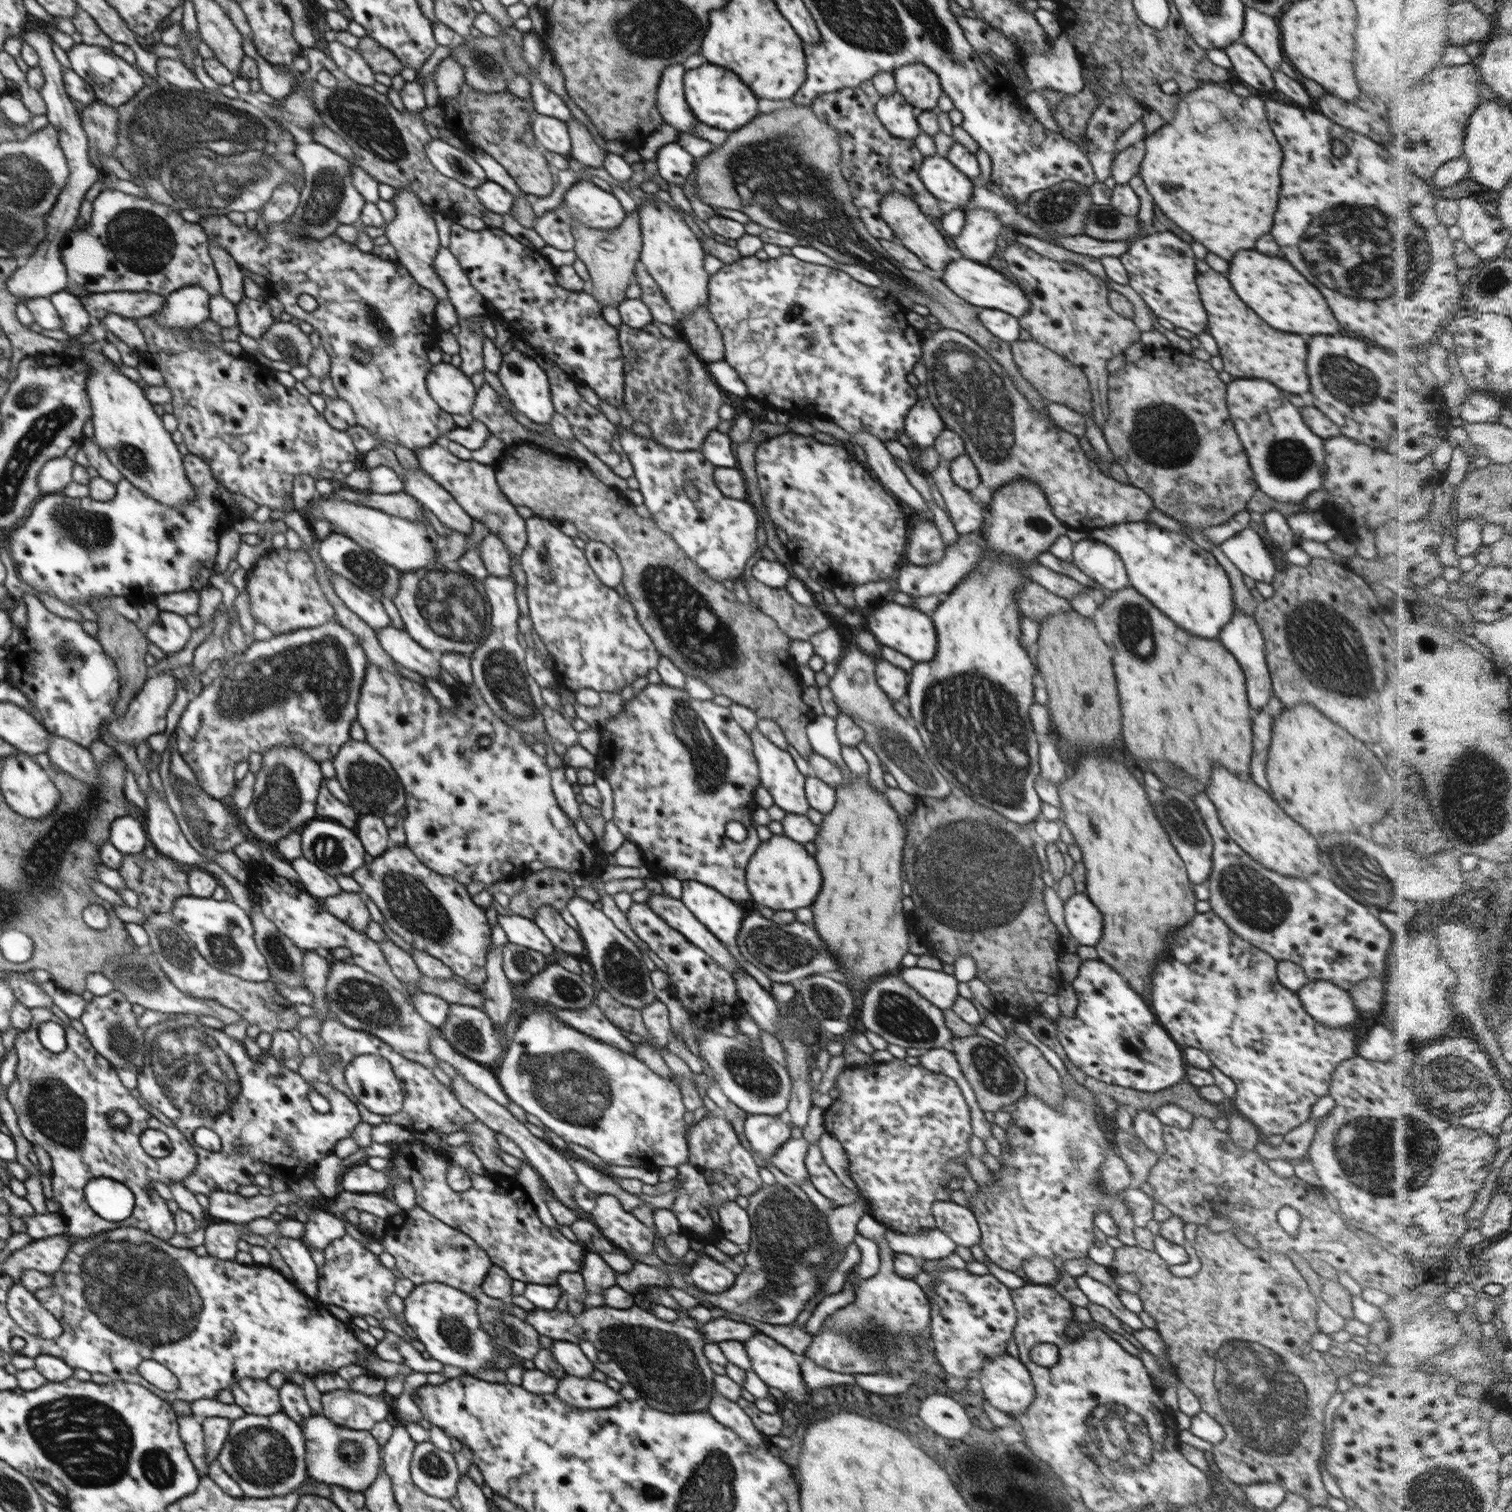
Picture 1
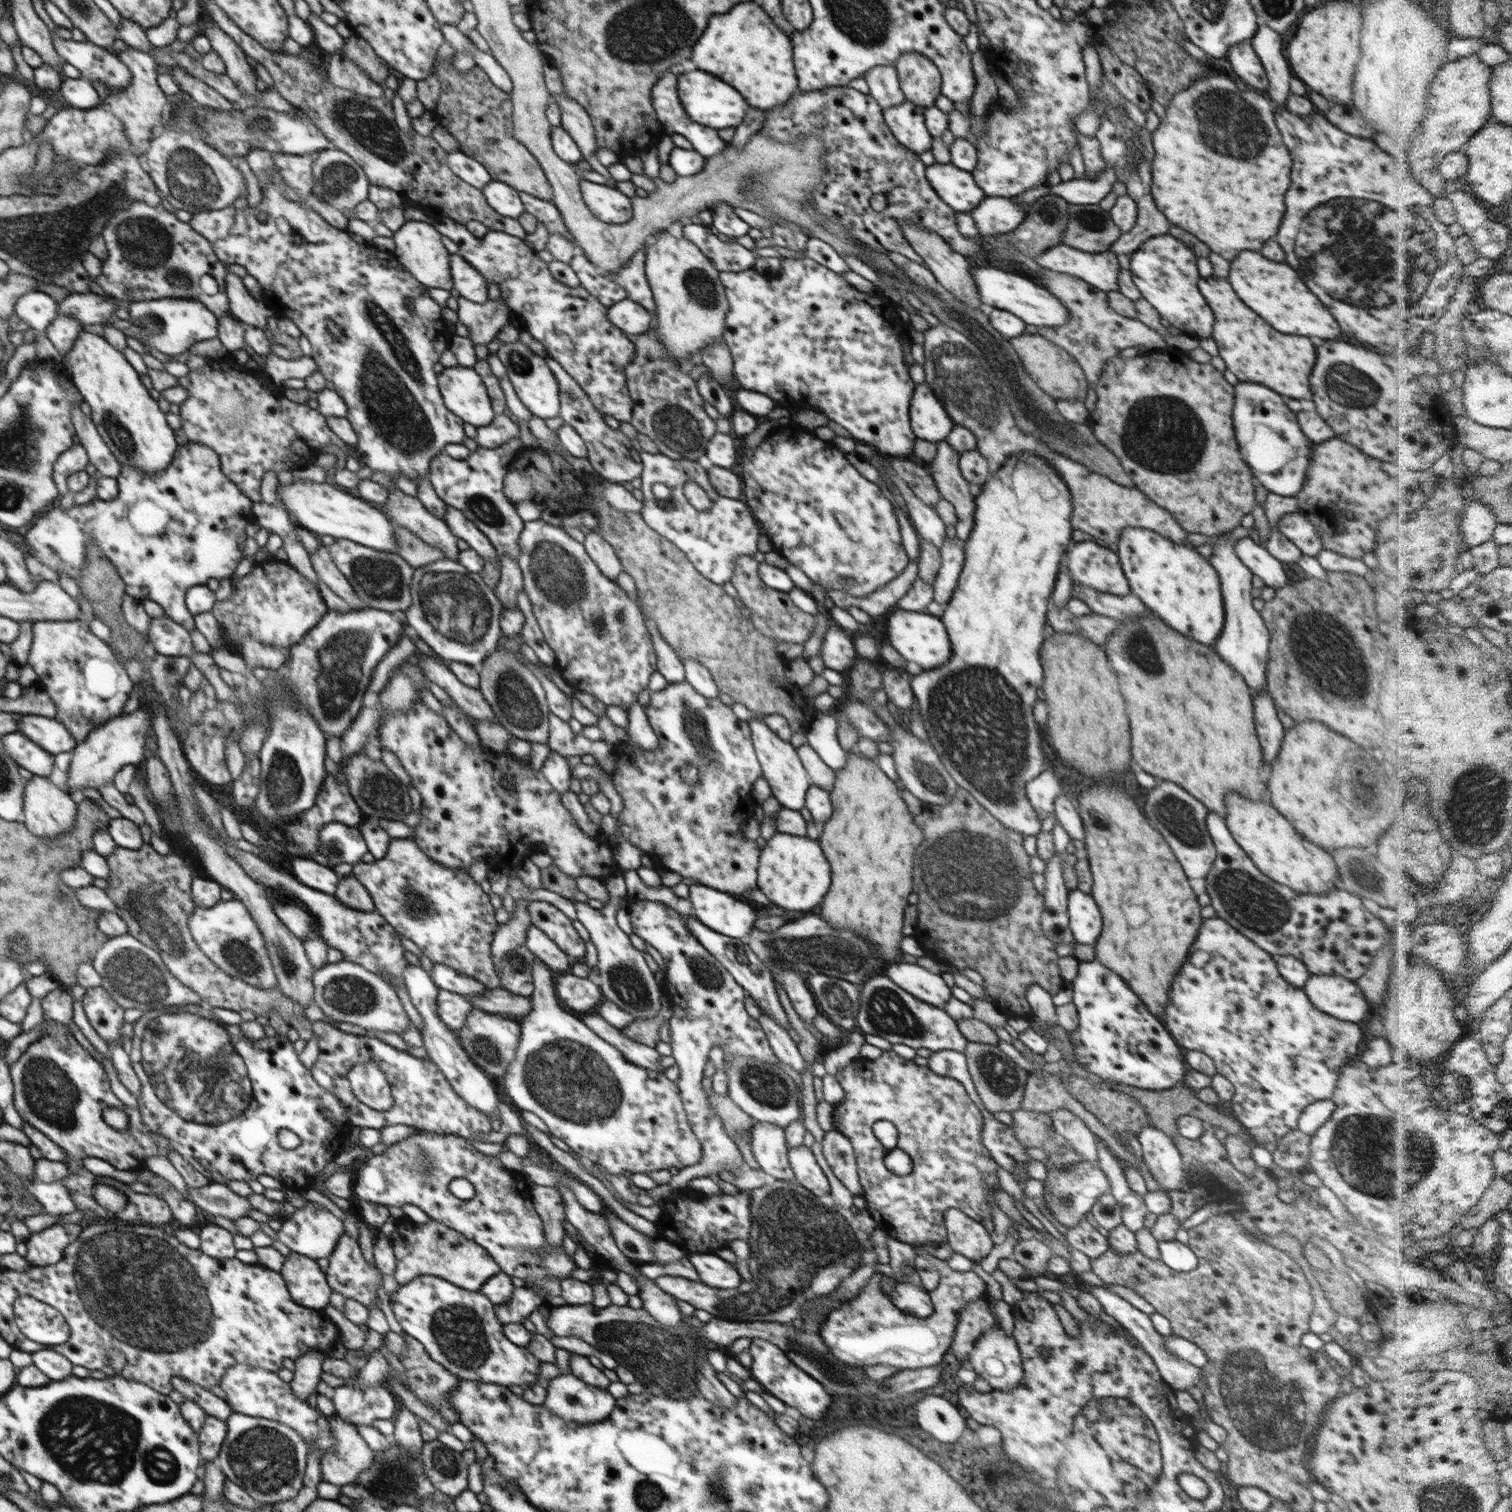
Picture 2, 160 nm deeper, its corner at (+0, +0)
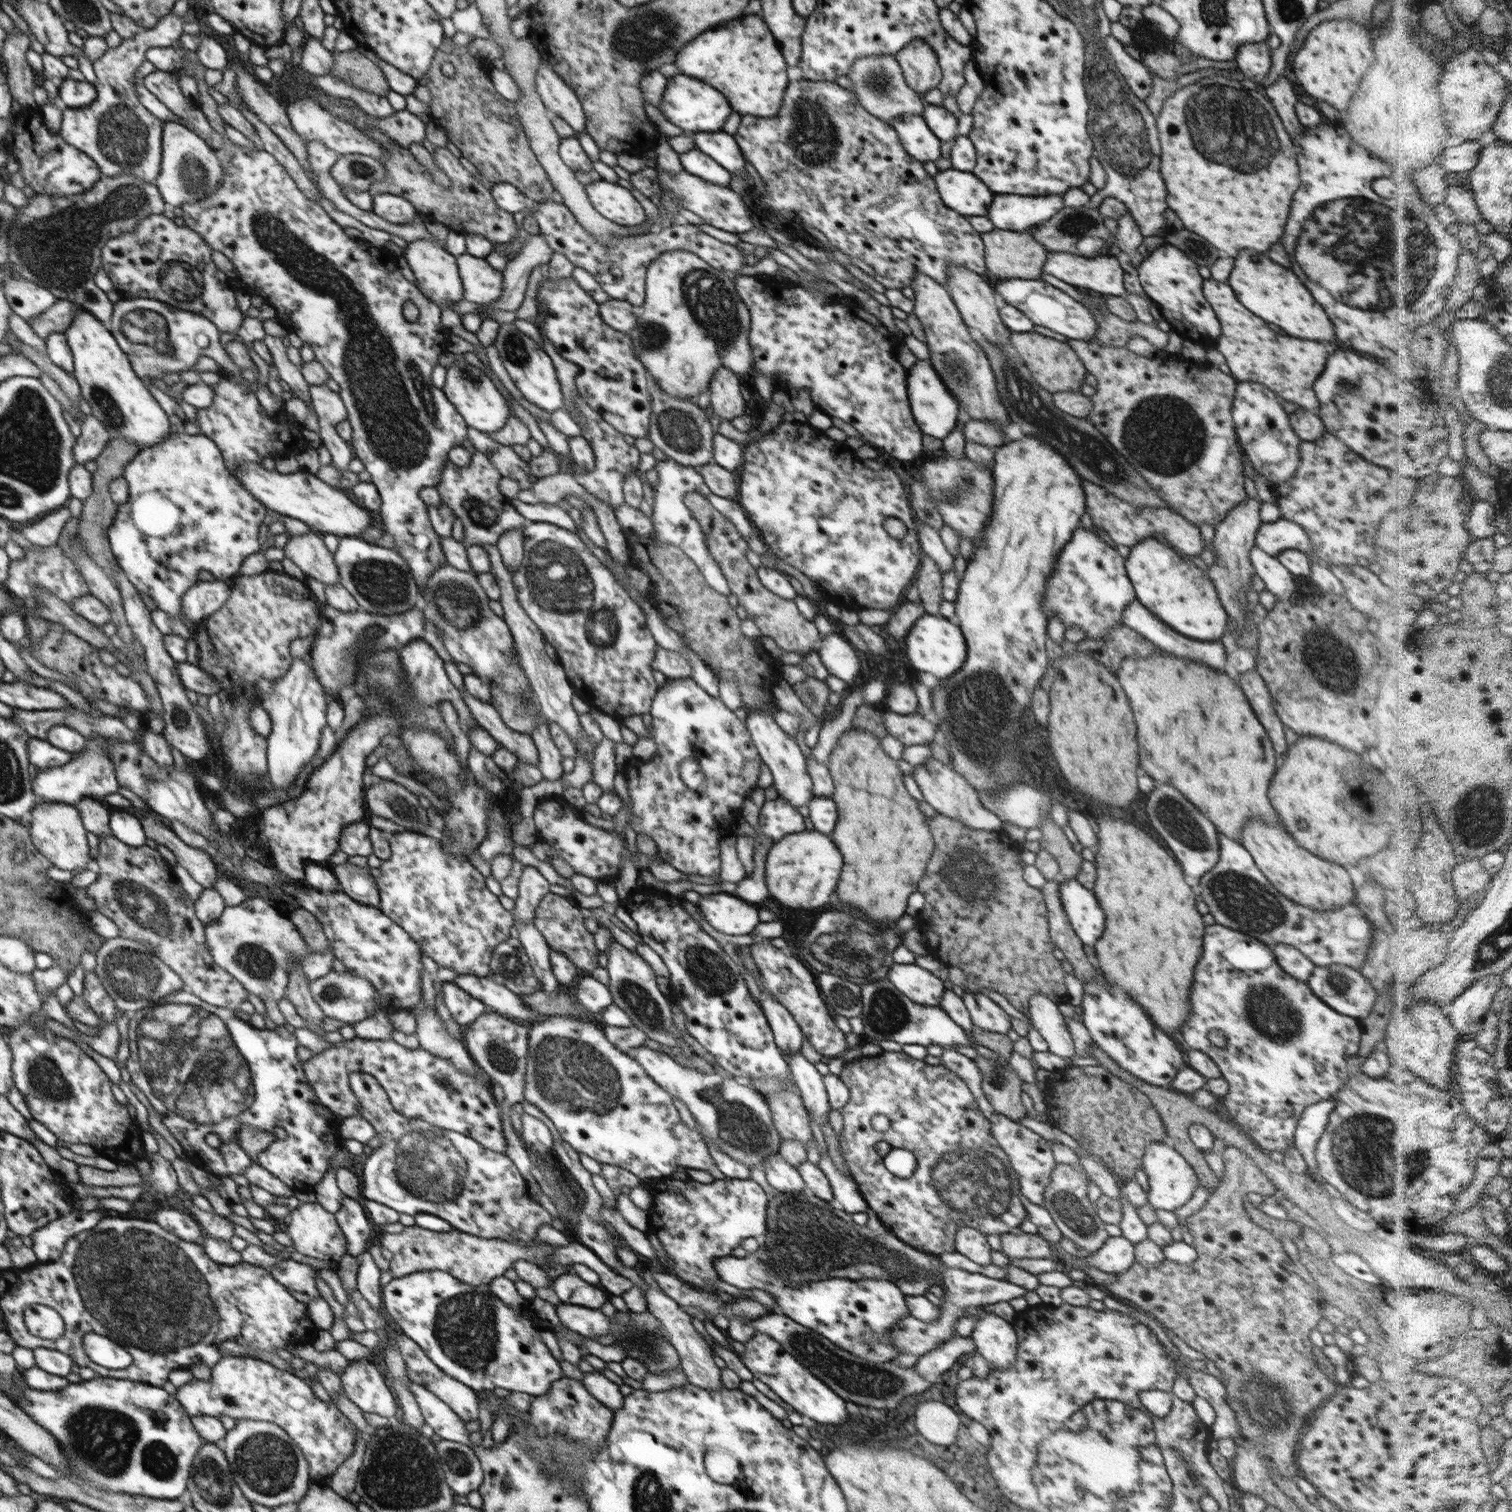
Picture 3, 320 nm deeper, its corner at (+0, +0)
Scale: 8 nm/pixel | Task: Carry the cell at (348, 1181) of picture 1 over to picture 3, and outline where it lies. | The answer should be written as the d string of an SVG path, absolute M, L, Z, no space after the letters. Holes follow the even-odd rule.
M352 1072L349 1084L358 1099L359 1114L374 1127L377 1138L380 1138L382 1143L364 1162L362 1194L367 1200L385 1204L410 1216L420 1212L434 1214L449 1222L458 1231L487 1239L529 1241L536 1238L537 1230L542 1224L551 1224L550 1213L528 1196L526 1181L505 1153L483 1148L479 1142L465 1134L402 1116L389 1102L386 1090L370 1074Z

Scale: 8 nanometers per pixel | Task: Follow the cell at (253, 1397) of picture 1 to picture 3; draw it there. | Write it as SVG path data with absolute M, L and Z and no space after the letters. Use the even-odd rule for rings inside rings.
M252 1356L222 1357L212 1368L208 1380L192 1379L177 1389L175 1397L186 1409L189 1416L235 1417L238 1420L257 1420L270 1422L284 1429L299 1446L309 1464L309 1475L315 1484L326 1485L336 1469L355 1451L355 1440L359 1428L342 1414L332 1402L318 1399L311 1389L311 1384L290 1371L283 1371L271 1363Z

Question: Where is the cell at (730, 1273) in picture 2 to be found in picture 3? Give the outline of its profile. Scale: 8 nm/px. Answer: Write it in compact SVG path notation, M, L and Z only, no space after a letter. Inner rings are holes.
M760 1247L758 1252L746 1257L736 1258L728 1255L724 1258L717 1258L714 1261L714 1266L722 1281L732 1284L736 1288L742 1288L742 1290L760 1288L776 1301L784 1315L789 1316L794 1322L821 1334L838 1348L851 1352L856 1357L868 1360L868 1362L881 1363L891 1361L899 1355L887 1335L887 1330L895 1328L903 1318L910 1315L910 1311L905 1304L904 1293L896 1284L877 1278L857 1281L847 1278L827 1278L801 1282L794 1287L782 1277L777 1277L769 1269L767 1260L769 1260L768 1249Z

